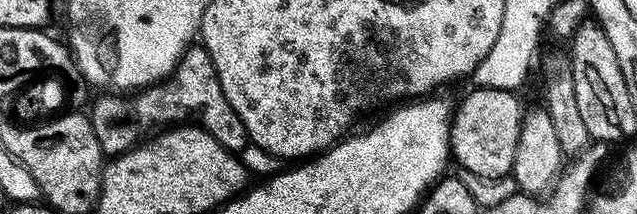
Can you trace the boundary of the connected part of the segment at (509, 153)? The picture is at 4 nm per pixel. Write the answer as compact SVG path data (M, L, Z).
M483 86L471 91L454 109L450 131L456 134L471 134L471 150L451 144L452 159L469 173L483 180L499 180L512 173L520 128L525 106L522 106L514 91Z

